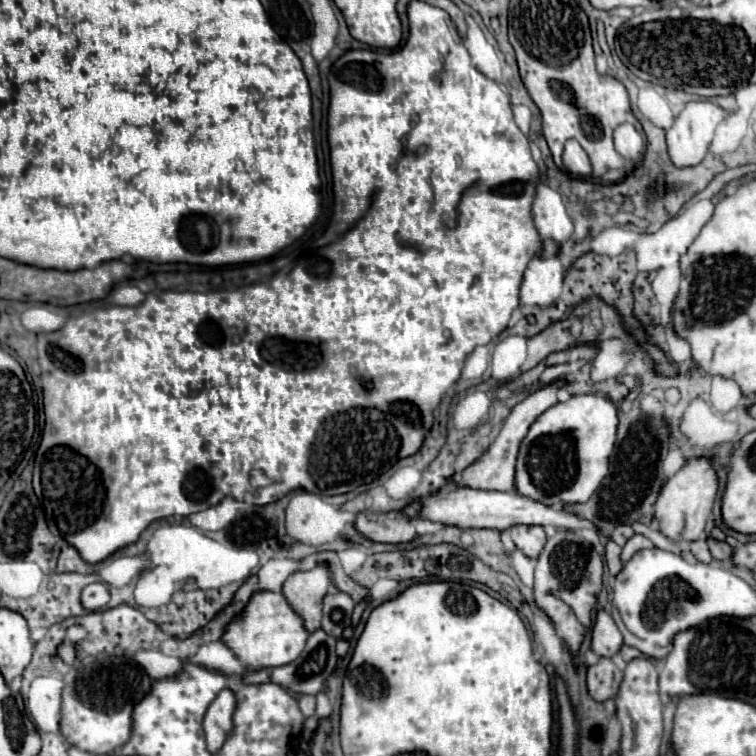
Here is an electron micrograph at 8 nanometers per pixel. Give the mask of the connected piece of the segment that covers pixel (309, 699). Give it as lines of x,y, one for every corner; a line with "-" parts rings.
300,696
298,704
300,704
300,710
302,710
302,714
304,714
306,718
314,716
314,710
316,710
316,696

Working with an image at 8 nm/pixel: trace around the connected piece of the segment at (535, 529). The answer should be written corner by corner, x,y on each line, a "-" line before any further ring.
512,526
510,538
516,544
516,548
522,550
528,558
538,558
546,542
542,526

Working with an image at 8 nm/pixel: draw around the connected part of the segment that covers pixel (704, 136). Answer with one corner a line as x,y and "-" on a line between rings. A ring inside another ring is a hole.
700,100
700,102
688,102
684,106
684,110
676,116
672,128
666,130
666,142
668,142
668,154
674,162
674,166
696,166
704,160
708,146
712,142
714,136
714,128
728,118
728,110
720,108
714,102
708,100

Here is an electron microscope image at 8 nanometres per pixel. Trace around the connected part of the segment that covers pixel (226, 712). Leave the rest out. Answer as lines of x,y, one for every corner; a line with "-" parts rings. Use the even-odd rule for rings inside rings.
222,690
206,710
204,716
204,732
206,744
210,752
218,752
228,732
232,730
232,714
234,714
234,694
232,690

